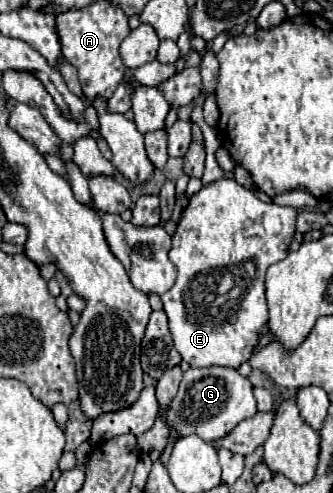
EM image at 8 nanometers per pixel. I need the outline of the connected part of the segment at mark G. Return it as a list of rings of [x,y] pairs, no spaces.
[[[208,367],[208,369],[188,369],[180,381],[180,389],[172,403],[164,409],[160,407],[156,423],[146,433],[138,435],[138,445],[146,451],[152,461],[160,457],[160,453],[170,443],[170,431],[176,429],[178,439],[188,435],[198,435],[206,443],[216,443],[226,437],[240,421],[256,415],[256,399],[252,395],[252,383],[242,377],[236,369],[228,367]]]

